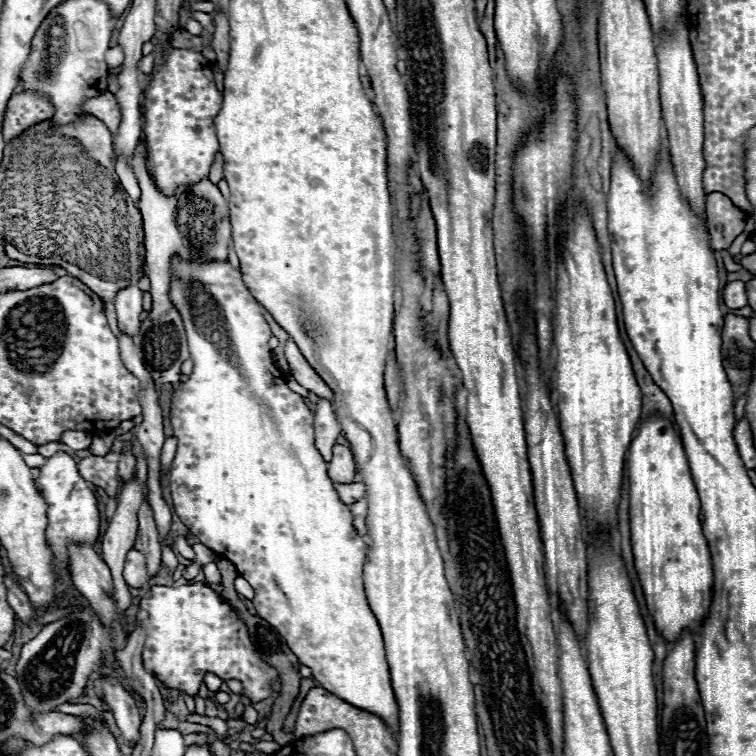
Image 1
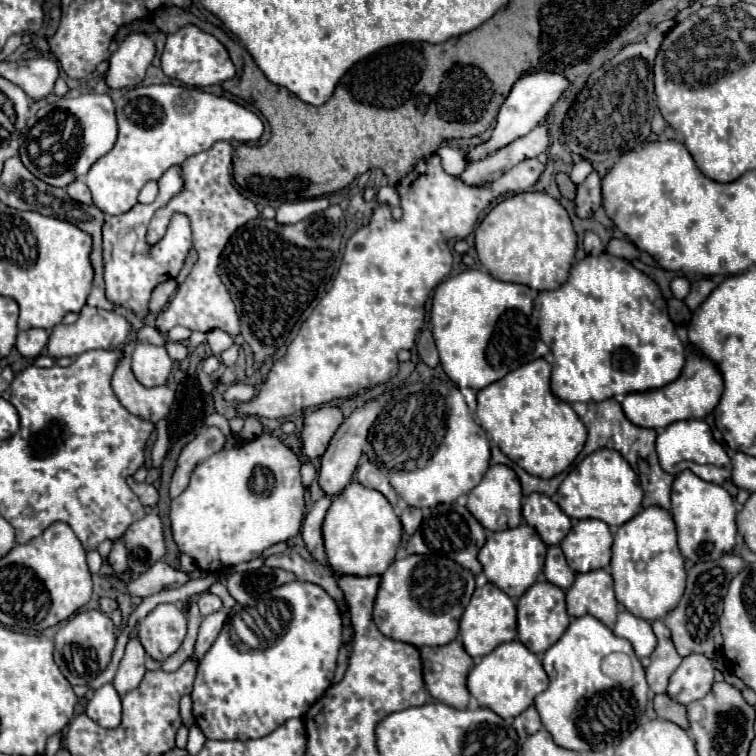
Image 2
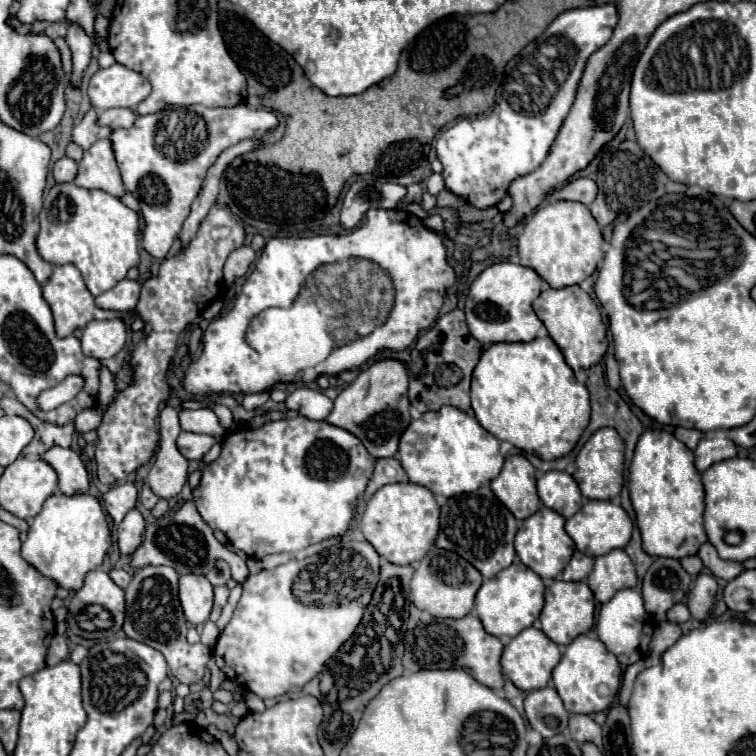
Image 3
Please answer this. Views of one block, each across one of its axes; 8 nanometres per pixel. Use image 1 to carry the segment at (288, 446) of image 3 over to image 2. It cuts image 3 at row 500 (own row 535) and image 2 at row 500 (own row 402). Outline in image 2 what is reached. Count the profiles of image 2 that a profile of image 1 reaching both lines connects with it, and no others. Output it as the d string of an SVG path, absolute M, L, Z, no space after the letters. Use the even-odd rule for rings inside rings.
M262 432L250 442L238 442L230 450L220 450L200 462L186 490L172 500L170 520L172 534L178 550L192 556L200 570L204 572L222 572L234 564L250 562L258 558L266 548L286 542L300 532L304 510L306 510L306 488L300 478L300 458L288 448L278 436Z

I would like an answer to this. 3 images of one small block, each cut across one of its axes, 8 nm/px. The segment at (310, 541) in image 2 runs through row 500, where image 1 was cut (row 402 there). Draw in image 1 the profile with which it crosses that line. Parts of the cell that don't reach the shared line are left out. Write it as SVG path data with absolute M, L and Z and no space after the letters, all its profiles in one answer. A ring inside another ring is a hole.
M320 398L314 412L314 432L316 432L316 448L324 456L326 462L332 458L332 446L340 436L340 424L330 408L330 400Z

